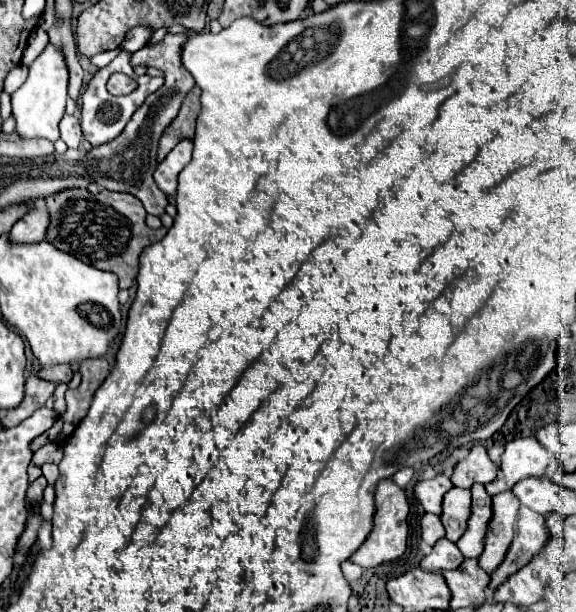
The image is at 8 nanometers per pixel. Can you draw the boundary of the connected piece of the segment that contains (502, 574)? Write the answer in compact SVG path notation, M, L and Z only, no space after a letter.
M527 507L521 509L519 521L517 521L517 535L501 567L495 573L491 573L489 589L495 591L501 583L507 581L507 577L519 571L519 567L525 567L535 555L543 553L543 547L547 545L547 541L549 541L549 533L547 533L543 515L537 515Z

